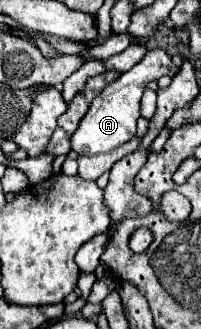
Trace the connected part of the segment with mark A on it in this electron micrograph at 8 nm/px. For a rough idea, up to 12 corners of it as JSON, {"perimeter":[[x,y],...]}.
{"perimeter":[[152,49],[92,101],[72,135],[82,157],[110,153],[136,135],[150,81],[176,75]]}

